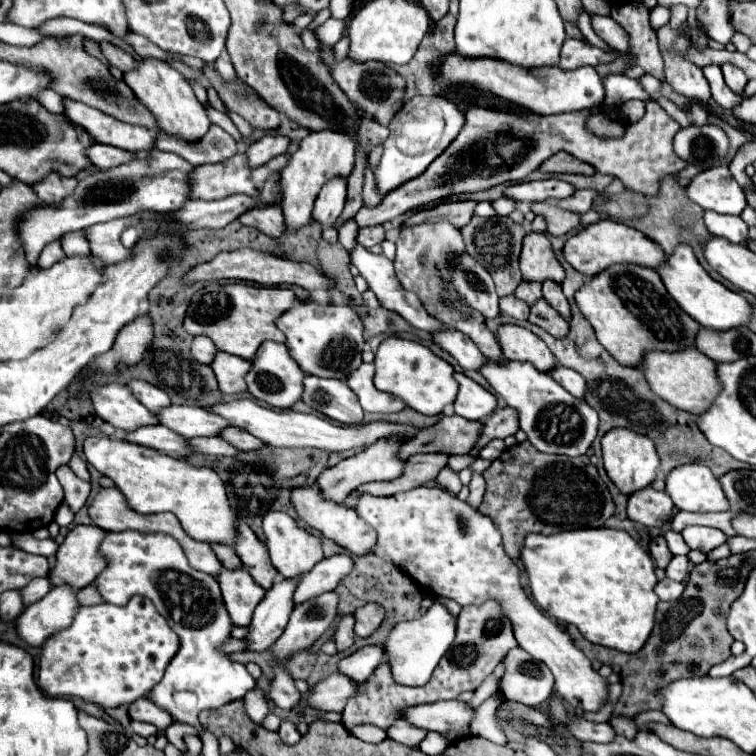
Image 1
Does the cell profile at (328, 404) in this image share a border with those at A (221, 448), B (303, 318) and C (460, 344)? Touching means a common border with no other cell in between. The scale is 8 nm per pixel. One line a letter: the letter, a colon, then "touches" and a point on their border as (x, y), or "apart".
A: apart
B: touches (325, 377)
C: apart

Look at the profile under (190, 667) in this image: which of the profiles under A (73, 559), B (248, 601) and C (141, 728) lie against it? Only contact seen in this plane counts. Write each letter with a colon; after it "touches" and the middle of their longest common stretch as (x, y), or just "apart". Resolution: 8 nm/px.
A: touches (102, 557)
B: touches (223, 601)
C: apart

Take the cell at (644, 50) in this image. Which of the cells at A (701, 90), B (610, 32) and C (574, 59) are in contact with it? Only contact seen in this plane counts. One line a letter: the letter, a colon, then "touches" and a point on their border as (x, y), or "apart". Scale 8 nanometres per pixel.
A: touches (663, 65)
B: touches (624, 29)
C: touches (606, 62)

